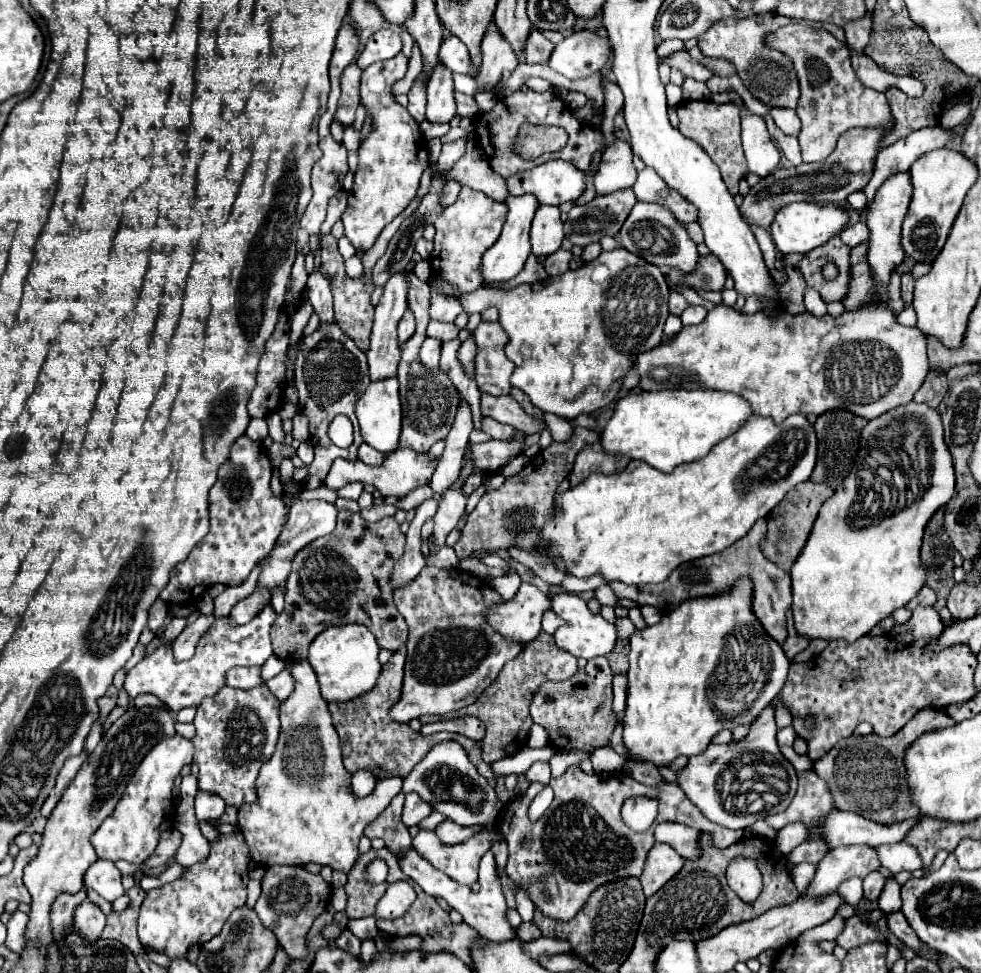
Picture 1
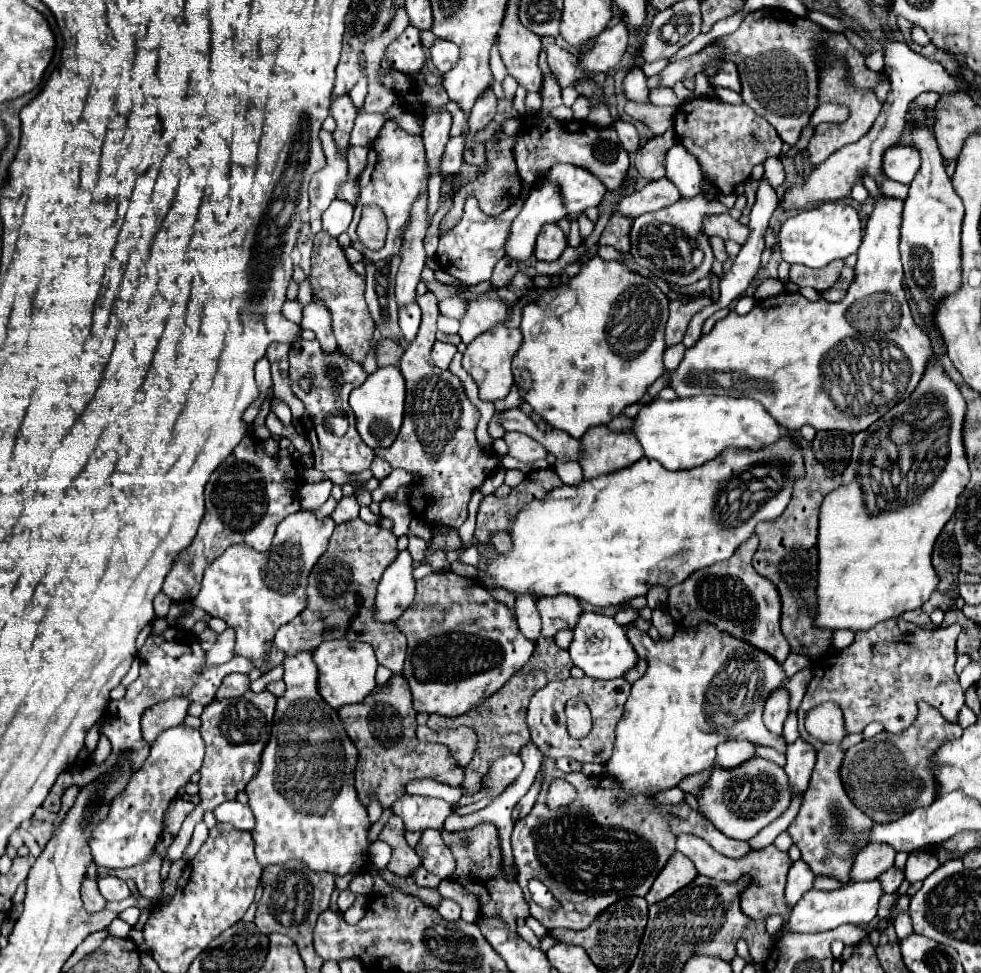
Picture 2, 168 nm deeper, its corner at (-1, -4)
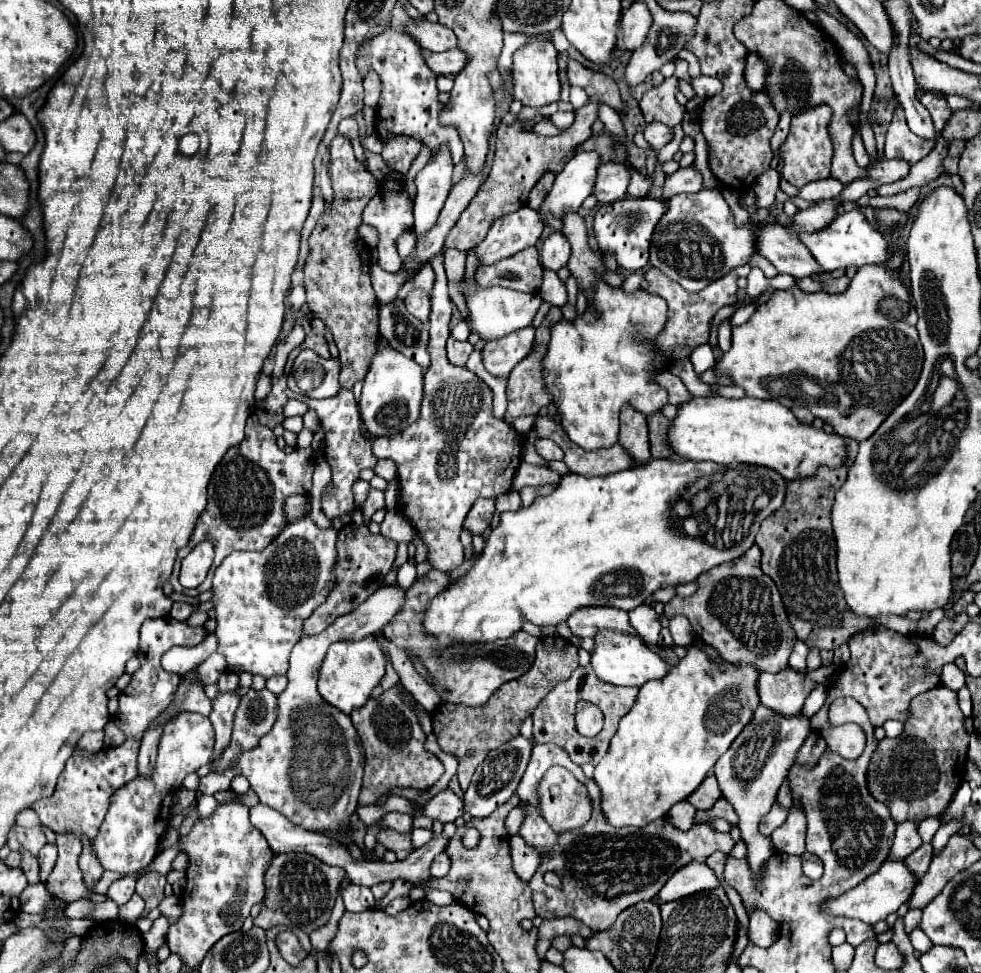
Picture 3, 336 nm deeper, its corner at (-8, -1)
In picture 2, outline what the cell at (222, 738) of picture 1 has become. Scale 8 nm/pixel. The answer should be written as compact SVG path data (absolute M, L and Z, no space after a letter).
M247 691L241 697L233 699L221 699L221 701L211 701L205 705L201 713L201 735L205 741L205 759L199 769L201 781L199 781L199 803L195 805L193 813L183 821L181 831L173 839L167 859L175 861L183 855L185 847L191 841L191 833L197 823L203 821L203 815L215 805L221 805L223 801L235 799L239 791L245 791L245 785L257 775L259 765L261 765L261 753L267 747L267 741L271 737L271 723L273 723L273 713L275 713L275 703L277 697L271 695L269 691L253 693Z

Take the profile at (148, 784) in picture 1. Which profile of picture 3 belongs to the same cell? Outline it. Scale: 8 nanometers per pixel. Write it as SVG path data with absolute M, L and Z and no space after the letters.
M182 712L166 722L158 746L154 776L136 778L122 786L122 790L118 790L110 798L110 810L104 818L98 838L92 840L92 846L98 852L98 860L104 870L112 870L124 876L134 874L138 870L144 870L158 856L160 836L170 822L174 792L182 788L182 780L186 778L186 774L196 772L200 766L210 762L212 746L214 728L210 718L194 712Z

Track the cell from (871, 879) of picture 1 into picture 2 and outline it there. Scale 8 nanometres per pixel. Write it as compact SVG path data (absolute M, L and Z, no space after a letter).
M891 867L891 869L885 871L885 873L881 873L881 875L879 875L879 883L881 883L881 887L883 887L883 893L895 893L895 891L899 889L899 885L901 885L903 879L905 879L903 871L897 871L895 867Z

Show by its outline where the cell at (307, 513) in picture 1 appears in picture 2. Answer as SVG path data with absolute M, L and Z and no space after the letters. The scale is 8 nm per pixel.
M297 511L285 517L275 533L269 553L255 553L247 545L233 545L221 557L217 557L205 571L199 595L193 599L195 607L201 607L211 617L221 617L237 633L235 653L243 653L261 667L263 673L273 665L279 665L285 655L279 649L267 649L267 641L287 621L295 619L305 609L307 573L315 559L325 553L335 523L331 517L319 519L313 511Z

